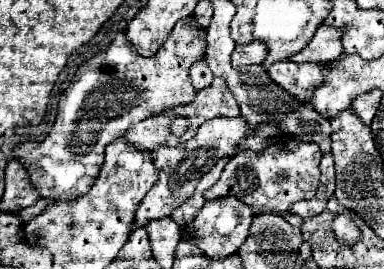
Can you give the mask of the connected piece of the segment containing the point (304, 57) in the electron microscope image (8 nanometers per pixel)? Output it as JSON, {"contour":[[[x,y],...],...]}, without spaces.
{"contour":[[[323,24],[317,28],[317,32],[315,32],[313,40],[307,44],[307,48],[303,48],[295,56],[291,56],[291,60],[293,62],[317,62],[317,64],[331,62],[343,54],[341,36],[343,36],[343,30]]]}

